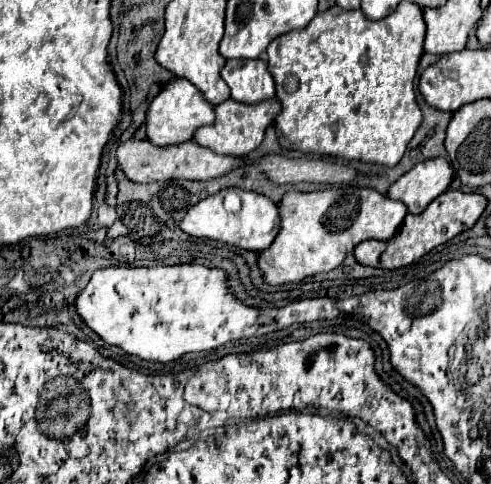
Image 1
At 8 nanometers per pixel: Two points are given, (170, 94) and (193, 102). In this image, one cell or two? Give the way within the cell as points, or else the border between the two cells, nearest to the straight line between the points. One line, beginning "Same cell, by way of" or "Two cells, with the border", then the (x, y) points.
Same cell, by way of (175, 110), (195, 106)

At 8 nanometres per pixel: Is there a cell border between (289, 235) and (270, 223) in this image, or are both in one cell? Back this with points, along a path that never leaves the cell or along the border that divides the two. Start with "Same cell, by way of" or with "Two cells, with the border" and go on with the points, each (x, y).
Two cells, with the border (258, 254), (261, 251), (266, 251), (270, 244), (273, 244), (281, 230), (281, 214), (279, 213), (278, 204)

